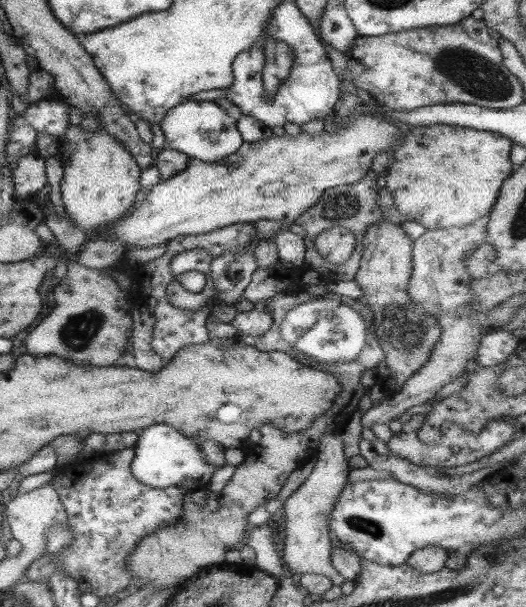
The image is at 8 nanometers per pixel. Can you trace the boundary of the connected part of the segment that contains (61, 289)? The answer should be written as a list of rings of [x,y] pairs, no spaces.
[[[46,202],[44,205],[45,226],[55,237],[58,244],[66,250],[65,258],[67,259],[67,271],[64,279],[54,287],[52,299],[54,299],[54,307],[34,328],[28,329],[22,335],[26,346],[26,353],[34,357],[54,356],[71,364],[82,367],[110,367],[114,362],[123,355],[125,348],[129,346],[129,338],[131,337],[132,321],[130,311],[132,301],[128,300],[128,296],[122,293],[116,282],[111,278],[105,278],[100,273],[100,269],[91,269],[79,266],[75,259],[85,244],[86,234],[82,230],[73,226],[69,222],[66,214],[57,217],[52,212],[52,206]]]

